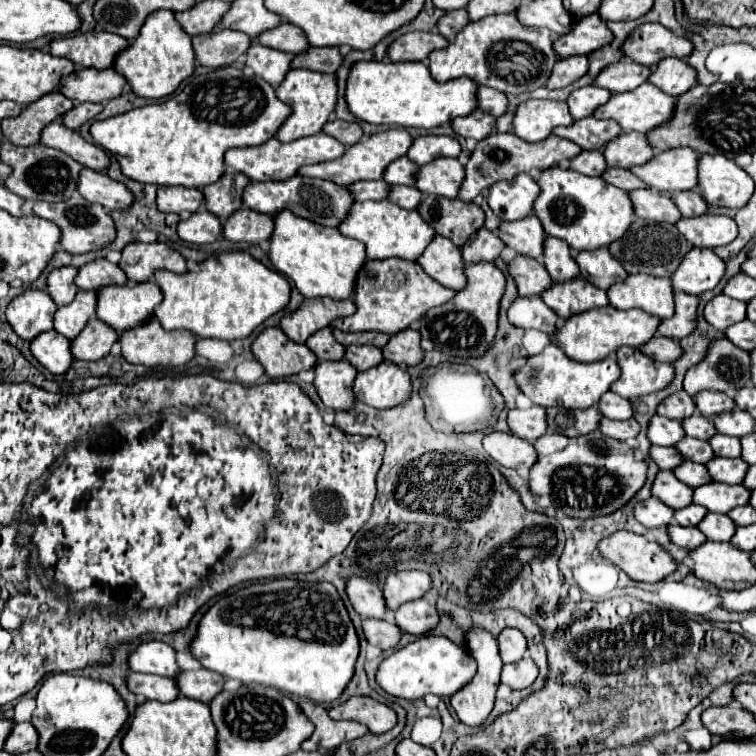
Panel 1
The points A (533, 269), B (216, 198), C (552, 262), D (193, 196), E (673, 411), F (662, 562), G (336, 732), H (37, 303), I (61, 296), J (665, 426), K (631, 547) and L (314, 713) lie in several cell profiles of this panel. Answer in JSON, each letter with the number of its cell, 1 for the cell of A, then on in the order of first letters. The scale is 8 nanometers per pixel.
{"A":1,"B":2,"C":3,"D":4,"E":5,"F":6,"G":7,"H":8,"I":9,"J":10,"K":6,"L":7}

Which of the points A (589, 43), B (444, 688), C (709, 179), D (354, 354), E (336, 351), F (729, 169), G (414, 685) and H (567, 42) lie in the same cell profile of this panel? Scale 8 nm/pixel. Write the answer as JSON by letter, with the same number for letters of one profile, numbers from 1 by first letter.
{"A":1,"B":2,"C":3,"D":4,"E":5,"F":3,"G":2,"H":1}

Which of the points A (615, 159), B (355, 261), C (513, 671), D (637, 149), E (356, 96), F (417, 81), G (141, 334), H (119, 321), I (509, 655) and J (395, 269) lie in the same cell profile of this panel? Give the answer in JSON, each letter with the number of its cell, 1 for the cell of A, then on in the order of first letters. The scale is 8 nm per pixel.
{"A":1,"B":2,"C":3,"D":1,"E":4,"F":4,"G":5,"H":6,"I":7,"J":8}

